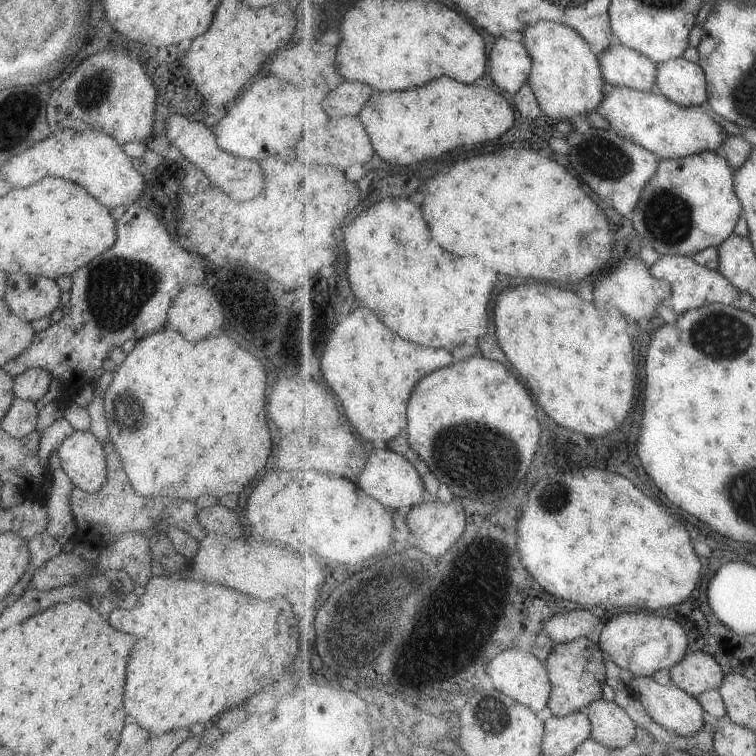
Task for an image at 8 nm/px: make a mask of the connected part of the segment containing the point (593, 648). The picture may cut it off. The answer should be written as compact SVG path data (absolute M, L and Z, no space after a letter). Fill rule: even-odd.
M578 637L568 643L560 643L547 660L553 692L549 704L555 716L568 716L574 712L587 710L596 701L605 698L608 656L600 643L593 642L589 637Z

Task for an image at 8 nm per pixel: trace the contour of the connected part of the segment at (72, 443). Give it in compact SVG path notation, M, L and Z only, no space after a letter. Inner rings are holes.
M74 431L57 448L62 470L75 487L96 493L107 481L104 446L90 431Z

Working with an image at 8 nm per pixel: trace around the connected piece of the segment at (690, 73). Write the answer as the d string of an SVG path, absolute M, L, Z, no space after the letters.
M674 58L658 66L656 93L666 95L680 106L697 107L709 102L708 75L698 62Z

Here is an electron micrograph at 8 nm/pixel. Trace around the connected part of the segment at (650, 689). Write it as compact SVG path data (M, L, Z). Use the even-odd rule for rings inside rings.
M638 677L634 680L632 694L640 700L649 716L667 730L685 736L695 738L704 726L705 706L702 706L699 697L678 688L675 684L662 685L653 677Z

